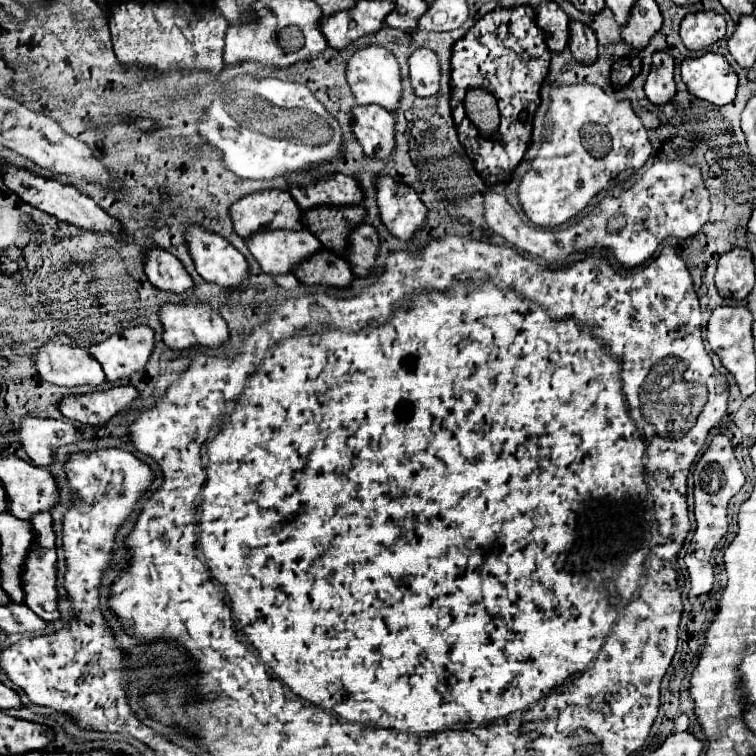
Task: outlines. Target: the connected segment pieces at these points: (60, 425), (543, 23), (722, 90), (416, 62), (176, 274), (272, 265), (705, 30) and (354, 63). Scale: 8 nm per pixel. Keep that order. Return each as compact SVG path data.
M24 417L20 421L20 443L34 465L46 467L58 445L70 445L80 439L82 433L72 427L72 423L44 419L44 417Z
M544 1L536 7L536 25L540 25L552 53L560 53L568 45L568 23L568 15L554 1Z
M706 53L702 57L686 57L682 61L682 81L686 83L688 91L698 97L704 99L712 105L726 105L734 101L736 95L736 87L738 87L738 75L736 71L730 67L730 63L726 61L726 57L722 53Z
M418 49L408 57L410 69L410 83L418 97L430 97L438 91L440 81L440 67L434 51Z
M150 247L144 253L144 273L148 281L162 289L162 291L172 291L172 293L184 293L192 289L192 279L184 271L182 263L168 251L160 247Z
M308 229L262 231L250 235L246 239L246 245L252 257L260 263L262 271L268 275L290 273L292 267L300 263L300 259L312 255L312 251L318 251L322 247Z
M714 11L688 13L680 23L680 37L690 51L700 51L714 41L722 39L726 33L726 21Z
M368 45L358 49L350 59L348 59L348 67L346 67L346 79L348 85L356 97L358 105L366 105L366 103L378 103L388 111L396 109L396 103L400 103L400 91L402 91L402 83L400 83L400 69L398 69L398 61L396 57L380 45Z

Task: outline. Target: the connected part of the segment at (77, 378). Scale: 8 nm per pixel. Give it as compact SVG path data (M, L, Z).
M64 343L42 345L34 355L34 367L44 381L64 387L84 383L100 385L106 381L100 363L96 363L88 351Z

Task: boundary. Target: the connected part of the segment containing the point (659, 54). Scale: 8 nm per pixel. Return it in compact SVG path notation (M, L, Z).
M656 51L652 55L652 69L650 69L650 75L644 83L644 91L646 91L646 97L654 105L670 101L672 95L676 93L674 57L668 55L666 51Z

